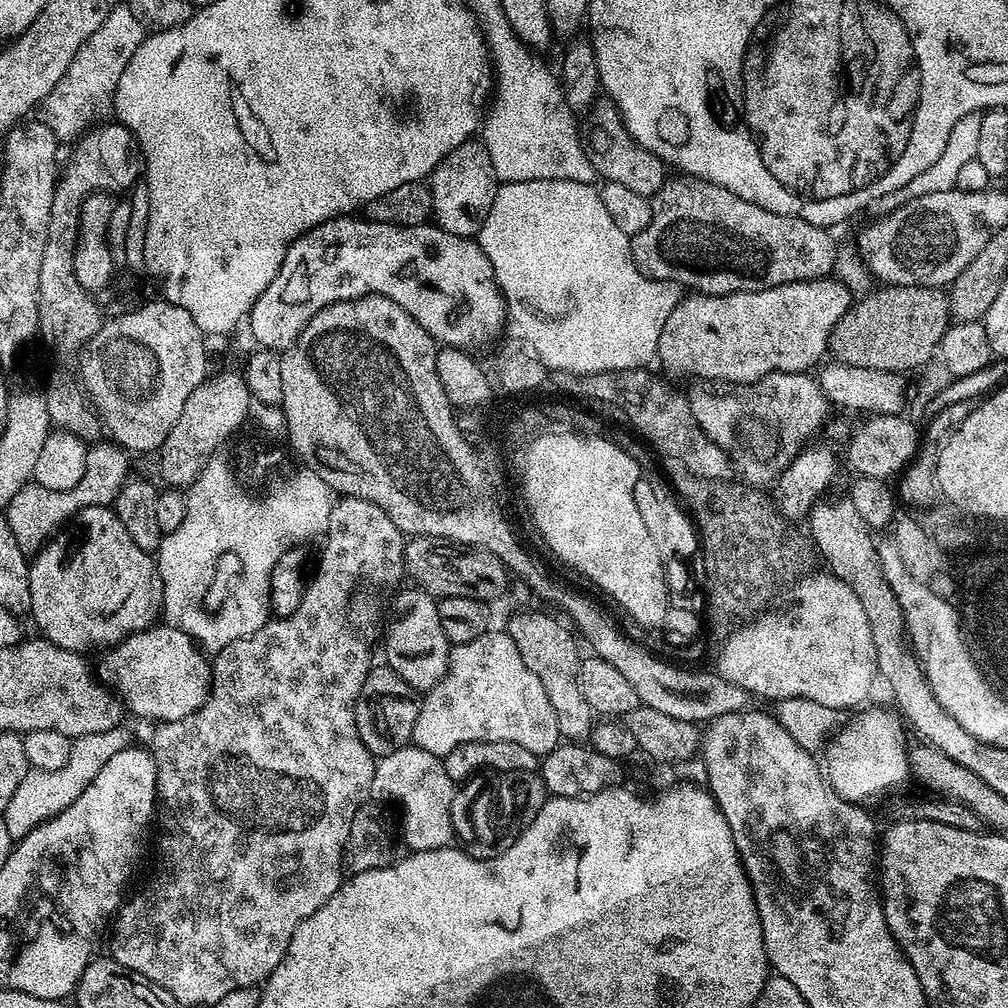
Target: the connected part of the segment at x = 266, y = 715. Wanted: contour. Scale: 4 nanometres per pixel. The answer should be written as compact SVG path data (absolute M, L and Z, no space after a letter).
M340 496L333 503L330 510L330 522L328 530L323 537L324 553L320 556L320 565L316 568L316 577L307 581L304 597L301 605L295 610L294 614L282 616L279 618L269 618L264 625L258 630L254 630L254 634L238 638L234 642L230 642L230 646L226 646L220 652L215 653L212 665L212 687L207 698L204 700L198 710L194 710L186 718L181 720L165 720L159 725L160 728L152 736L152 745L150 751L152 760L156 763L156 798L158 801L158 824L160 820L160 837L156 840L156 873L148 880L145 888L140 888L132 897L129 895L127 899L121 903L120 907L114 913L114 923L112 928L112 952L111 959L117 960L122 966L129 968L131 972L138 976L150 978L150 982L154 982L158 986L162 986L166 990L170 990L170 994L177 1002L177 1005L184 1004L208 1004L214 1006L222 998L226 998L226 994L230 994L230 990L238 990L239 988L255 988L263 985L268 979L270 973L278 966L278 962L282 962L282 958L286 954L286 946L290 946L290 938L294 938L294 930L298 930L300 923L306 918L310 918L310 914L314 914L314 910L318 910L329 898L334 895L340 888L342 883L342 869L344 868L344 843L346 842L346 834L350 834L350 822L354 818L354 814L359 808L365 807L366 801L369 799L372 783L374 782L374 770L376 769L377 757L372 755L372 751L365 746L362 738L358 734L358 726L356 725L356 700L360 697L362 690L362 682L366 682L366 674L374 667L372 660L372 643L377 643L378 628L376 632L376 623L382 620L382 604L380 608L380 587L383 584L396 584L401 579L405 579L404 570L404 541L405 533L398 530L398 526L394 526L394 522L390 522L390 518L386 518L386 513L378 510L378 506L374 506L374 502L366 502L362 498L354 498L353 496Z

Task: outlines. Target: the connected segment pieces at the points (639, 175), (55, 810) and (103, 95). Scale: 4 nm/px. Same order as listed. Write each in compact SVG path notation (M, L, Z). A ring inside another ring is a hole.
M607 95L597 96L583 113L582 139L586 158L590 158L592 171L601 181L619 182L629 190L635 190L637 194L649 198L655 196L656 191L666 183L664 161L659 160L650 150L643 148L629 134L628 127L624 125L624 119L620 117L620 111Z
M127 727L102 730L102 734L86 734L77 736L72 741L70 758L64 766L58 766L58 770L31 769L18 782L18 790L14 790L14 798L2 810L2 818L6 822L6 830L10 830L12 841L20 840L30 830L34 830L40 824L44 824L50 818L54 818L66 806L70 806L86 790L86 786L122 750L126 750L133 743L132 736L126 730Z
M121 4L78 48L73 61L66 68L66 73L62 74L62 78L49 94L46 94L34 112L34 118L54 134L57 143L69 142L70 144L79 139L87 131L88 122L94 114L113 105L122 71L129 64L129 59L133 57L134 50L144 40L145 35L146 30L134 18L133 12L126 4Z

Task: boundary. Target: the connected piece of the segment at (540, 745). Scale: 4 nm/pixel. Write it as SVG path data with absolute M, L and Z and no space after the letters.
M486 630L474 638L474 642L457 644L449 651L446 674L420 701L418 722L414 722L411 738L415 747L443 758L466 742L518 742L518 746L542 758L561 743L558 722L550 698L546 698L546 690L542 690L542 682L530 674L526 662L522 662L522 654L518 654L518 646L514 646L507 631L492 631Z

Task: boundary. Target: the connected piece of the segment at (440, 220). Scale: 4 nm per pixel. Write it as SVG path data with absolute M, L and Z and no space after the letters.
M475 139L467 140L453 149L432 172L430 177L431 215L442 230L459 236L475 237L480 231L482 222L486 222L486 214L490 214L490 206L494 202L497 187L494 166L490 162L490 154L484 149L483 143Z

